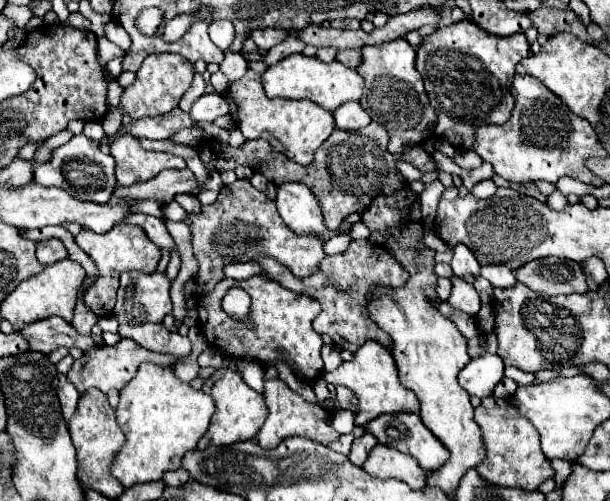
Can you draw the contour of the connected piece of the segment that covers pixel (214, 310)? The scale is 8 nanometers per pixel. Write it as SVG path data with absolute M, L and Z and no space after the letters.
M255 275L251 279L245 279L243 285L239 285L251 297L249 319L251 323L255 323L255 329L247 329L247 325L237 325L221 309L221 299L225 291L233 285L237 285L235 279L219 281L215 289L201 299L201 305L197 305L199 329L205 335L209 347L217 351L233 353L233 355L249 355L249 357L261 359L265 365L279 359L277 349L285 349L305 379L317 379L323 373L323 361L321 361L323 341L321 341L321 335L313 331L311 321L319 315L319 309L321 309L319 301L311 299L309 295L295 295L293 291L281 287L277 281L265 275Z

